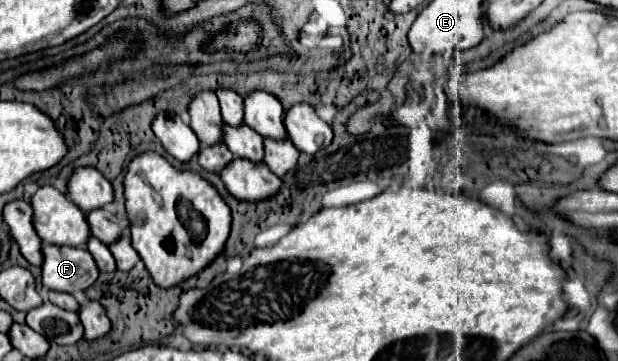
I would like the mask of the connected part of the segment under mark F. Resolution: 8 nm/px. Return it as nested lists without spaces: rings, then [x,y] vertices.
[[[44,247],[42,283],[52,291],[76,293],[96,283],[100,271],[88,249],[80,247]]]

